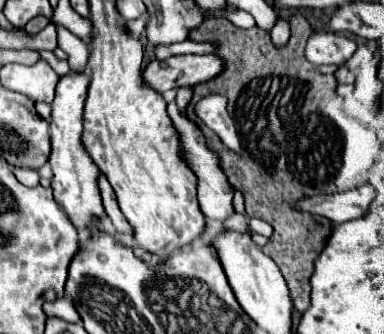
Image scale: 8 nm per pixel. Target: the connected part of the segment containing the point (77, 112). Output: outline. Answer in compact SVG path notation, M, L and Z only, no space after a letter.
M68 72L60 76L56 86L56 98L52 102L52 120L50 120L50 140L52 140L52 154L50 166L54 172L52 190L64 212L70 216L78 230L92 228L94 216L104 216L104 206L100 198L100 188L96 186L96 178L100 178L100 170L86 154L80 134L82 134L82 114L88 90L88 72Z

